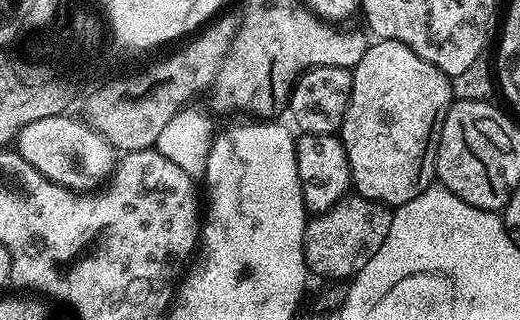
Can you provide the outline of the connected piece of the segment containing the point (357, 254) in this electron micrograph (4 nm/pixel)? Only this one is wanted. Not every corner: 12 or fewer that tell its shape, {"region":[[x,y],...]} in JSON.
{"region":[[343,197],[304,227],[309,274],[355,277],[390,231],[389,206]]}

